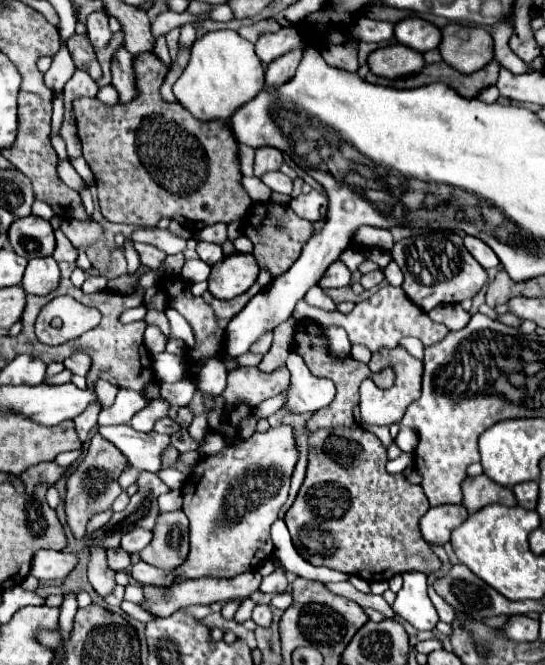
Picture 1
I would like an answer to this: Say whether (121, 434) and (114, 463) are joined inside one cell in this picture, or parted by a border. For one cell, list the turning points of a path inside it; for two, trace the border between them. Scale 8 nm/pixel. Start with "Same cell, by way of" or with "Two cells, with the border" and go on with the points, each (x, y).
Two cells, with the border (99, 432), (100, 435), (104, 437), (104, 439), (107, 439), (108, 441), (110, 441), (110, 443), (113, 443), (127, 457), (128, 461)

